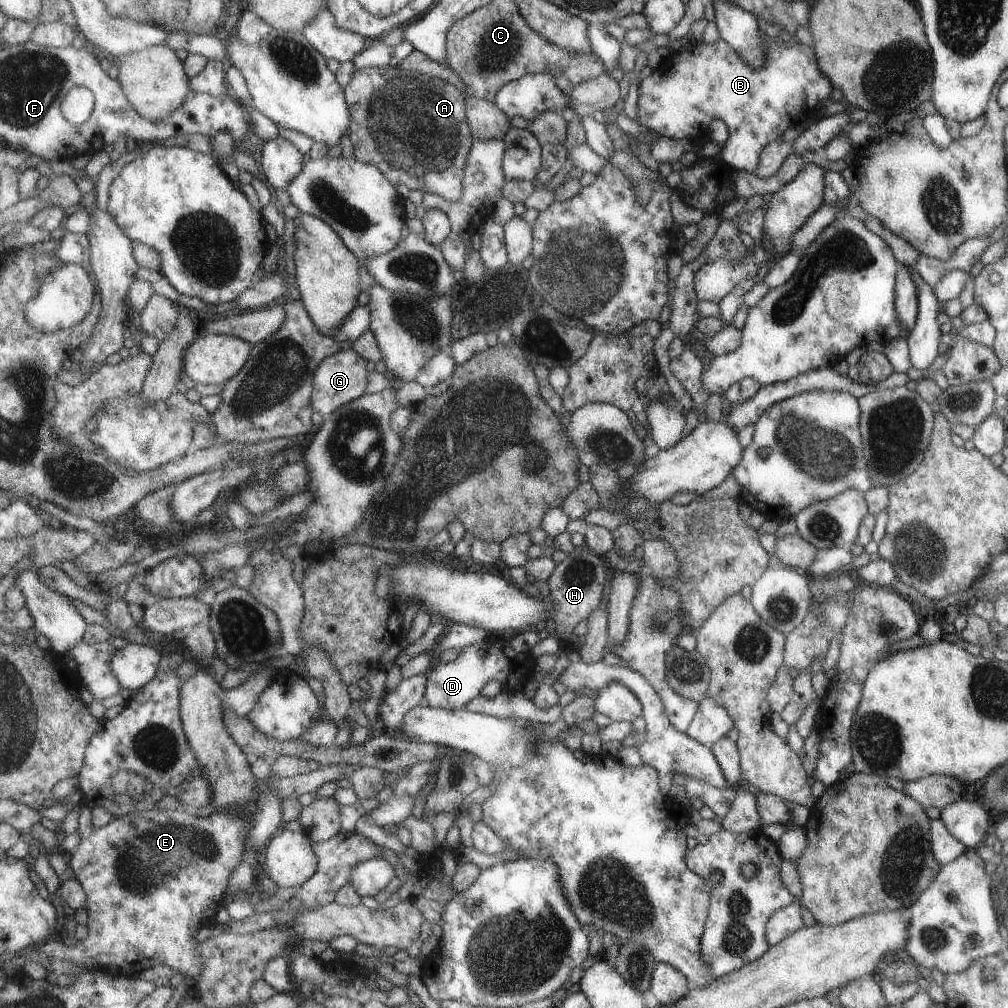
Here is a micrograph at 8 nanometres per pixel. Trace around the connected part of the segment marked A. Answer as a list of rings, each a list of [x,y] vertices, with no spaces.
[[[371,67],[358,70],[355,73],[353,80],[351,80],[344,89],[348,105],[351,107],[352,111],[350,130],[347,135],[353,143],[353,158],[363,161],[364,163],[371,163],[378,166],[395,186],[405,185],[410,189],[420,190],[424,194],[435,193],[436,195],[450,201],[458,201],[464,196],[464,172],[468,165],[468,156],[472,150],[475,138],[472,135],[472,130],[468,121],[466,113],[467,98],[463,91],[461,92],[457,86],[453,86],[453,84],[444,82],[439,78],[431,77],[415,71],[406,71],[399,67]]]

